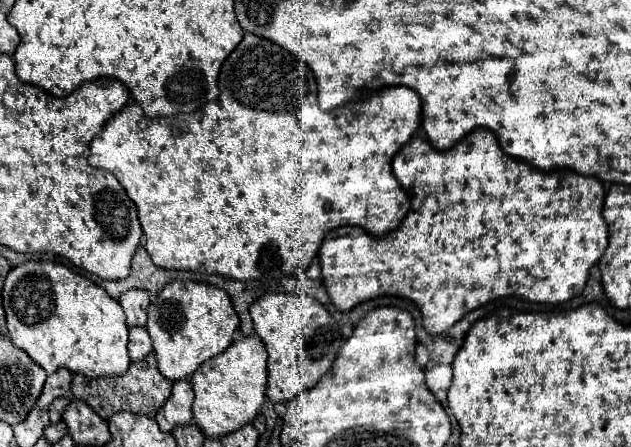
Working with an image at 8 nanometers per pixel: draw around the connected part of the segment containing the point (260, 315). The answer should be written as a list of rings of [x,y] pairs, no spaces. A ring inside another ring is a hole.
[[[267,293],[259,297],[249,311],[255,333],[261,337],[269,353],[269,401],[275,403],[299,397],[331,369],[343,337],[337,321],[317,299],[295,293]]]

